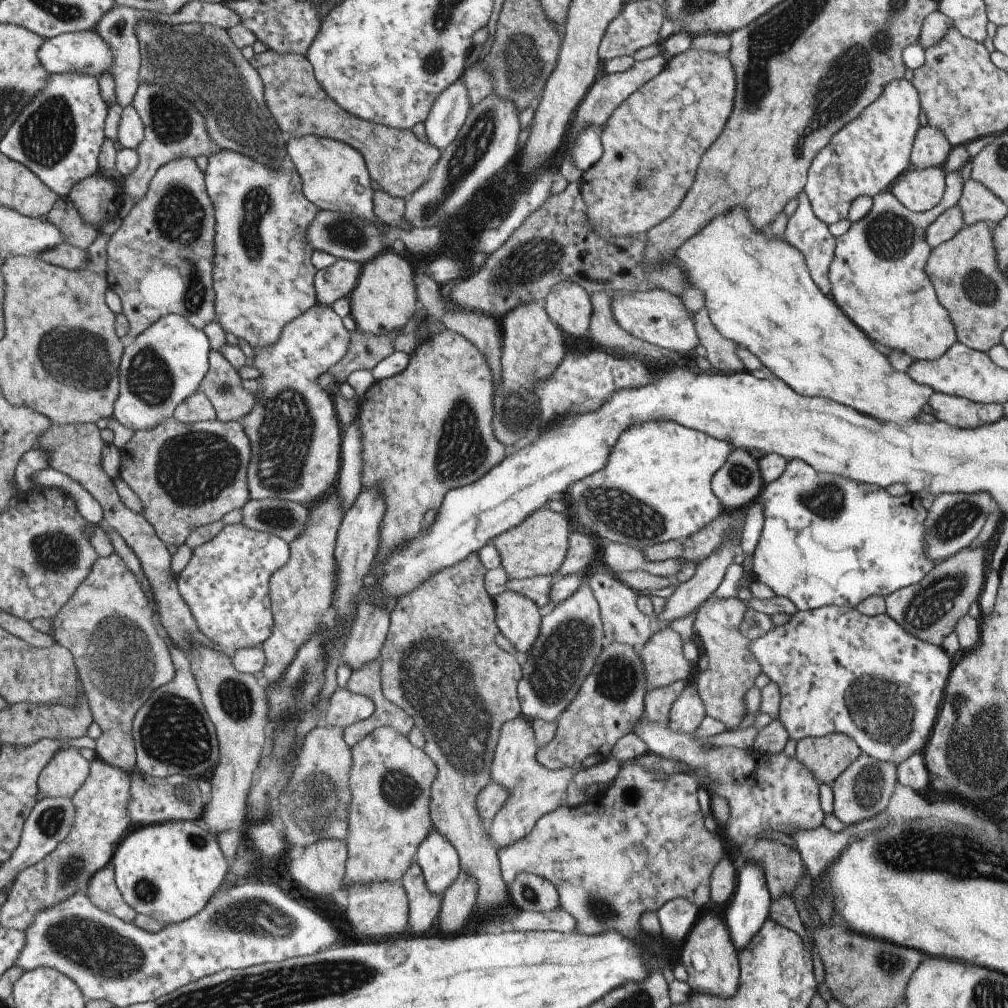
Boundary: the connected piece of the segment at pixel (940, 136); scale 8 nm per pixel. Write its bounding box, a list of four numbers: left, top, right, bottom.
[909,124,952,170]

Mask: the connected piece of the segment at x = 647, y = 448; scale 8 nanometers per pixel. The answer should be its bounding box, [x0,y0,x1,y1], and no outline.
[567,420,732,549]

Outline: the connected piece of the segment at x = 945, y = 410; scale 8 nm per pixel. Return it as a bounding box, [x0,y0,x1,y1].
[927,391,1003,428]

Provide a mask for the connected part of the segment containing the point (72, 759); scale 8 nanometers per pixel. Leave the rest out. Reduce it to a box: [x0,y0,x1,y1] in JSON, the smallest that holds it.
[37,746,89,797]

